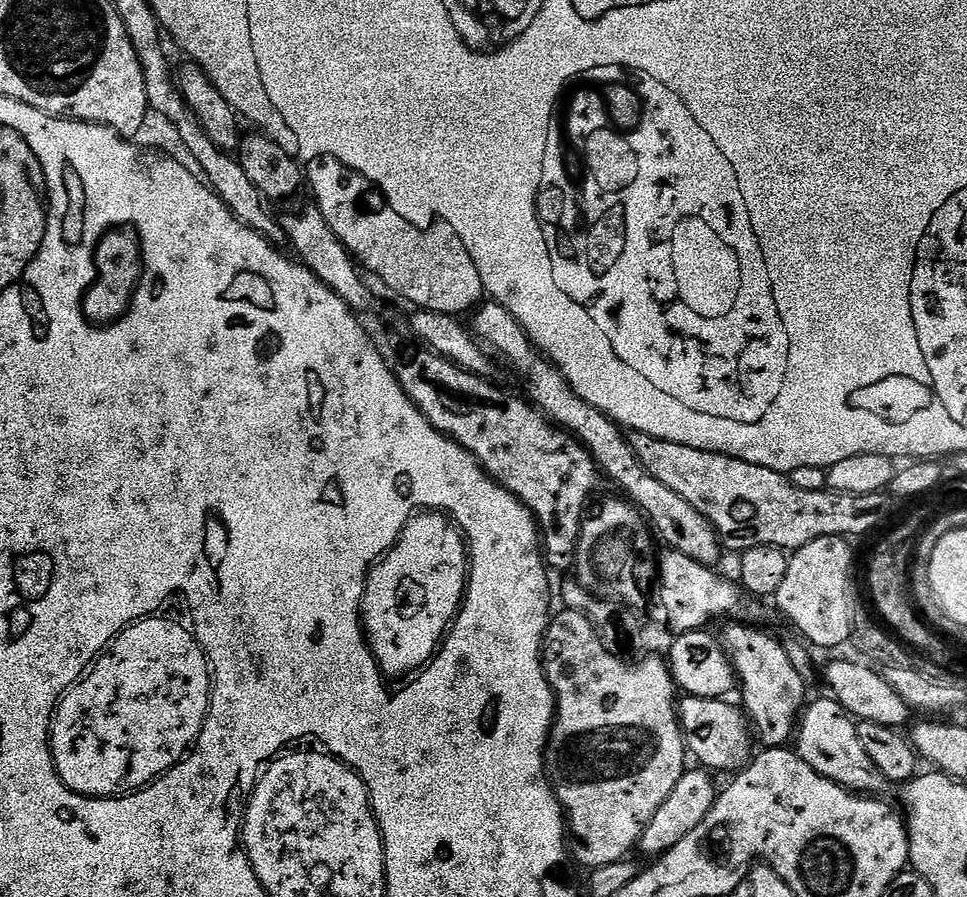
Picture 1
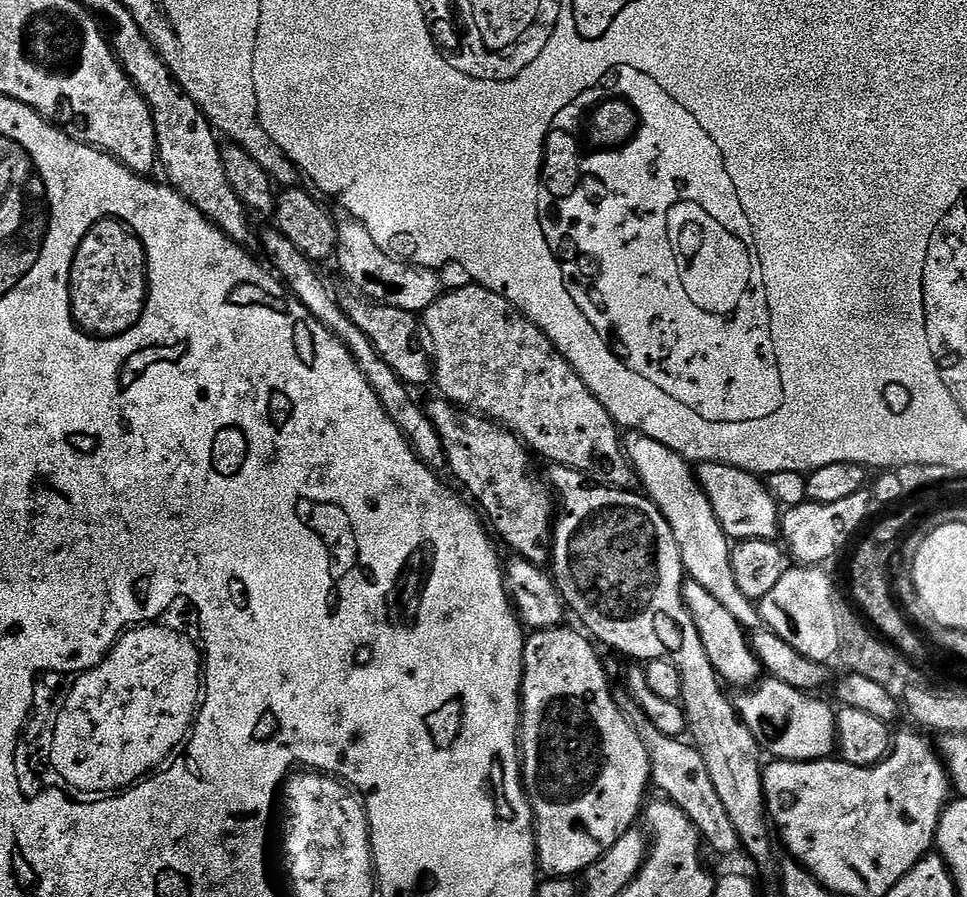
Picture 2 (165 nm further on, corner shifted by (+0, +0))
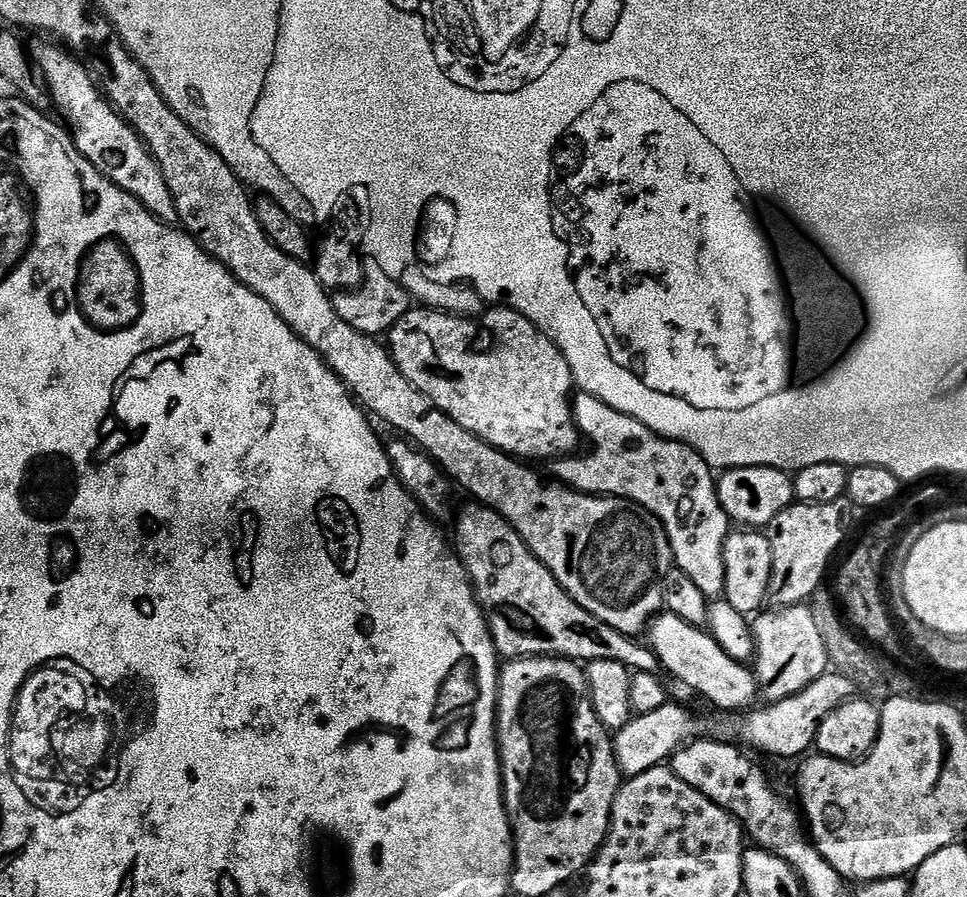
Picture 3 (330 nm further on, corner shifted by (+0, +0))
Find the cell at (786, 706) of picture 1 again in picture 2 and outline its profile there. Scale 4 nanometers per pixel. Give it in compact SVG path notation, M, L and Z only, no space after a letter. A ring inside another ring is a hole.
M692 581L684 585L684 602L695 618L699 636L706 646L707 656L716 672L727 685L738 686L737 688L753 687L763 675L763 665L750 645L750 638L741 621L732 614L708 590Z

